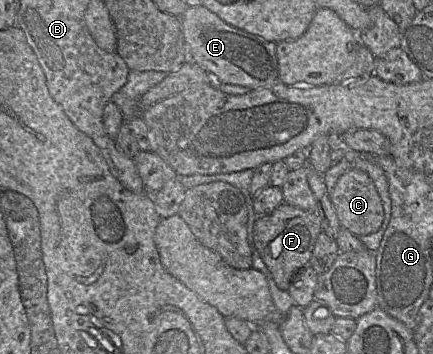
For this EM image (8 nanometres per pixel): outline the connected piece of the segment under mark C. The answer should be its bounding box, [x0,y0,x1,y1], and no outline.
[330,168,384,237]

